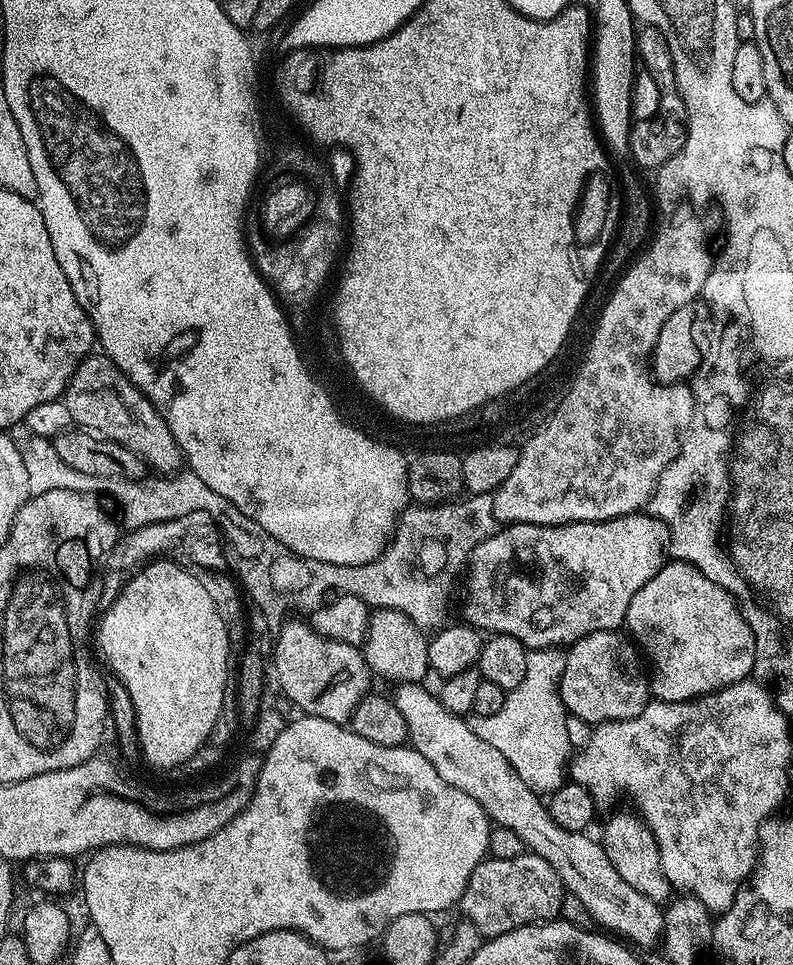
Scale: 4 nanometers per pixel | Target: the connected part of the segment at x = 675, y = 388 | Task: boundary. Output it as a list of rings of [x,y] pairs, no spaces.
[[[701,223],[695,230],[684,228],[672,228],[660,241],[656,241],[655,247],[649,254],[640,261],[640,264],[629,273],[628,279],[620,286],[620,291],[616,293],[616,299],[609,304],[608,312],[605,313],[604,321],[600,325],[595,343],[592,344],[591,353],[586,354],[584,361],[581,363],[578,380],[570,384],[566,394],[566,403],[560,408],[559,415],[556,415],[552,424],[549,425],[548,432],[539,436],[532,444],[528,445],[528,451],[519,452],[520,457],[514,466],[514,471],[510,473],[510,478],[502,482],[502,486],[491,493],[492,512],[501,521],[501,525],[509,524],[585,524],[586,522],[600,523],[602,520],[613,520],[619,516],[630,516],[639,513],[641,510],[649,507],[650,501],[656,495],[656,485],[660,482],[660,475],[670,466],[670,462],[680,452],[682,437],[687,432],[688,427],[692,425],[692,418],[696,411],[696,397],[693,396],[691,387],[687,383],[664,384],[656,378],[650,361],[656,351],[658,334],[662,334],[662,326],[682,306],[693,303],[703,293],[706,286],[706,278],[712,272],[714,263],[714,252],[708,249],[708,236],[706,228]]]

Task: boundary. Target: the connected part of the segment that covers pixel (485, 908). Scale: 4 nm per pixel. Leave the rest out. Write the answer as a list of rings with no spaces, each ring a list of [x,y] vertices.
[[[525,854],[518,858],[493,860],[485,858],[470,874],[466,890],[460,895],[458,905],[463,919],[478,926],[485,938],[501,936],[510,930],[518,930],[527,924],[542,924],[560,915],[566,889],[560,875],[542,858]]]

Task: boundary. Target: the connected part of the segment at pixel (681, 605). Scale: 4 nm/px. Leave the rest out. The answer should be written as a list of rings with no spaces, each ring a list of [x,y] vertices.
[[[685,560],[665,563],[658,574],[638,590],[638,594],[630,598],[626,628],[650,665],[650,692],[658,700],[682,702],[716,692],[719,688],[749,679],[753,675],[752,667],[758,663],[754,634],[740,612],[736,597]]]

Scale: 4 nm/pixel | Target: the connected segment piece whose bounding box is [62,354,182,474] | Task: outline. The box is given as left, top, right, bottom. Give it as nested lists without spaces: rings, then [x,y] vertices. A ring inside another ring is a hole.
[[[88,355],[74,370],[62,403],[66,410],[70,410],[73,425],[96,432],[99,436],[126,446],[131,452],[137,452],[145,465],[160,471],[157,473],[172,474],[181,467],[180,447],[174,442],[160,412],[146,398],[146,394],[142,394],[142,390],[134,387],[130,378],[126,378],[122,370],[118,370],[118,366],[109,356]]]

